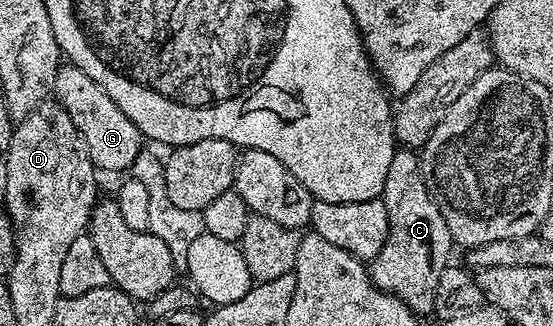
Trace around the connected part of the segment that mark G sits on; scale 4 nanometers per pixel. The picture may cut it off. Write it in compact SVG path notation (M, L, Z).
M69 64L59 65L54 77L52 91L53 101L59 102L68 114L68 120L76 128L76 132L86 141L86 151L90 154L92 164L99 171L102 170L126 170L133 167L138 155L143 153L144 139L142 133L120 112L120 104L88 76L88 72L80 72L80 68Z

